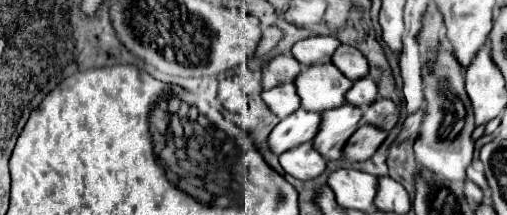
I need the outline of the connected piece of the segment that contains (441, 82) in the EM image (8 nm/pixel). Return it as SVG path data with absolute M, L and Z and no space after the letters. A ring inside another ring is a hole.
M441 37L441 51L437 65L431 75L423 77L423 95L425 95L425 119L415 139L415 157L417 163L425 169L443 175L451 183L465 183L467 167L473 161L473 141L471 133L475 129L471 101L465 93L465 77L461 65L451 53L451 45Z

